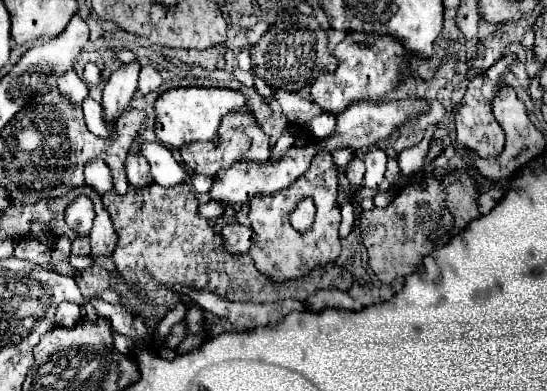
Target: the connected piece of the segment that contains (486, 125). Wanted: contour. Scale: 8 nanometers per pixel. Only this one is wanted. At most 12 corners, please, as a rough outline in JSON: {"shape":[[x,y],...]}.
{"shape":[[503,56],[475,76],[455,114],[457,142],[481,158],[503,152],[493,116],[503,74],[517,64]]}

